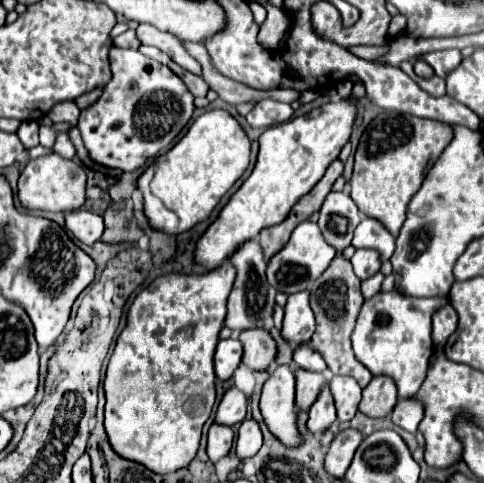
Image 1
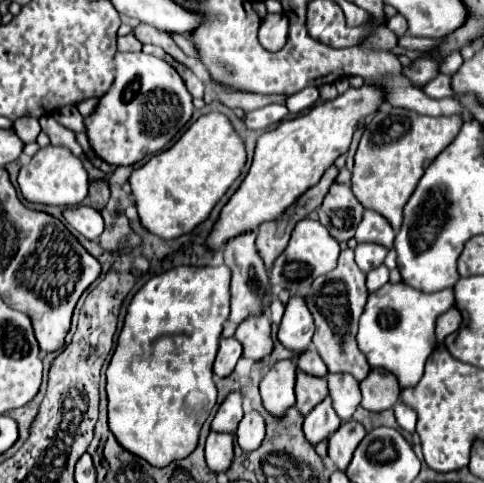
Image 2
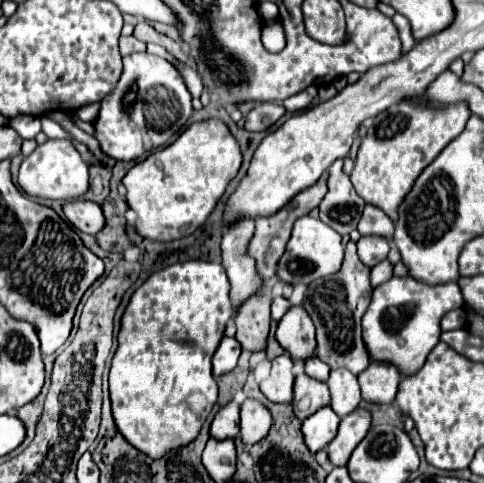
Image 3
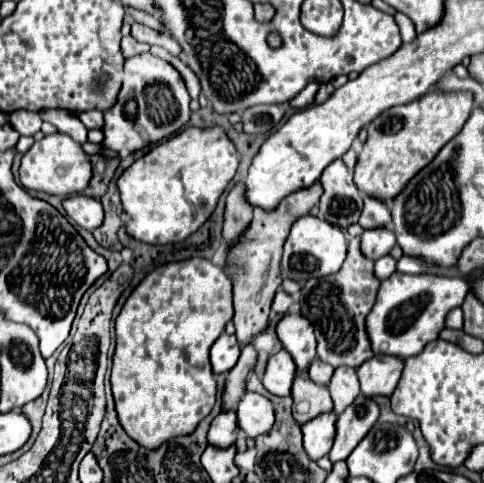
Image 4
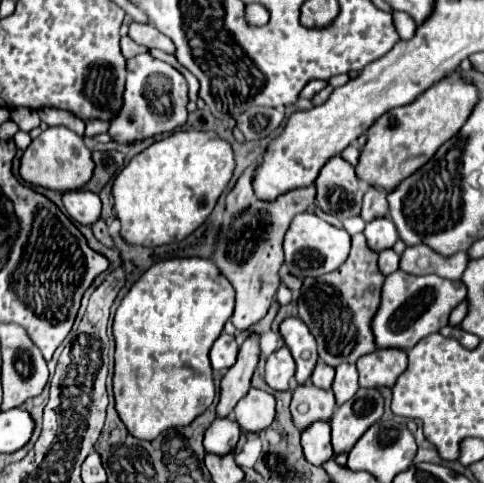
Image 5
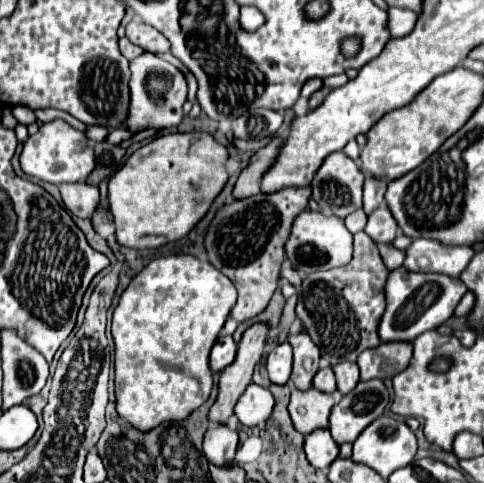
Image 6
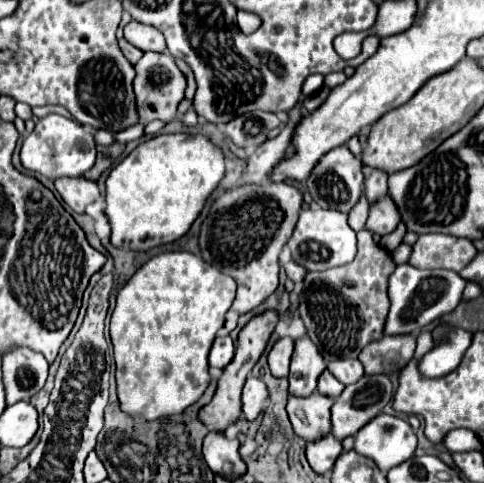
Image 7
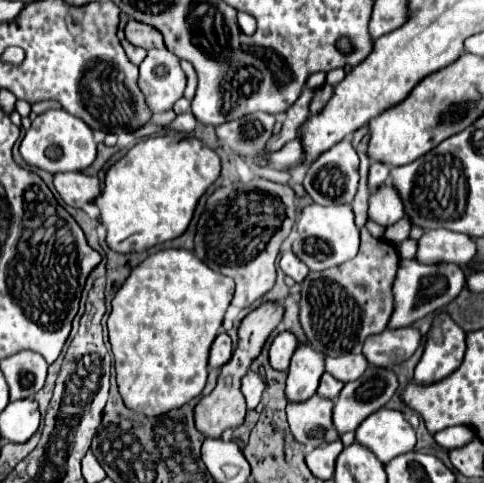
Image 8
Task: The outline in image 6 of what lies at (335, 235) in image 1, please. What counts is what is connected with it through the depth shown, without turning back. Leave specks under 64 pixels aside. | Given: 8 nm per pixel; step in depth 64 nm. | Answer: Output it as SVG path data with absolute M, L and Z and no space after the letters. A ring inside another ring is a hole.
M336 152L328 156L316 172L310 184L312 200L324 214L344 220L362 206L362 184L364 174L356 162L344 152Z

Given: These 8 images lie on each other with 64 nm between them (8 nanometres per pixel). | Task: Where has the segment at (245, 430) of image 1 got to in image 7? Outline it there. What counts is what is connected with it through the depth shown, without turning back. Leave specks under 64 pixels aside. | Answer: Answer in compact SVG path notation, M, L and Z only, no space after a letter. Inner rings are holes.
M254 376L246 380L244 392L242 392L242 416L246 420L256 420L264 412L264 402L268 400L266 384Z

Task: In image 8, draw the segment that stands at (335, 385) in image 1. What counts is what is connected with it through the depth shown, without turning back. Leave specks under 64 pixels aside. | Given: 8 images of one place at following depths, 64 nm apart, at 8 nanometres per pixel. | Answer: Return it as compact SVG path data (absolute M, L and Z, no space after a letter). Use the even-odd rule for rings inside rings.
M348 354L348 356L338 356L338 358L326 358L326 372L330 372L336 380L340 382L352 382L358 380L364 370L366 370L368 362L364 360L362 354Z

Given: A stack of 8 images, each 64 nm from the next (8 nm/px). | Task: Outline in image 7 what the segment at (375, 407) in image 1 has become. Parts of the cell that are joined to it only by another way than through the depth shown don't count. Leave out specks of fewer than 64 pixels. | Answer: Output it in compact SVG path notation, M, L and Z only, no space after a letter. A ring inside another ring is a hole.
M382 336L368 344L358 360L364 366L364 374L392 374L402 370L414 356L416 336Z

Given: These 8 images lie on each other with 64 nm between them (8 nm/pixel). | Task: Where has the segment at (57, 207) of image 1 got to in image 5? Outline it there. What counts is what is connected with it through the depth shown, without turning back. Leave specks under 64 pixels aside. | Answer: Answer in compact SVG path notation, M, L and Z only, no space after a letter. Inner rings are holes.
M52 126L40 134L40 138L32 140L32 144L24 150L20 160L20 176L32 188L48 188L56 192L80 190L90 180L94 162L92 152L84 146L84 140L64 126Z

